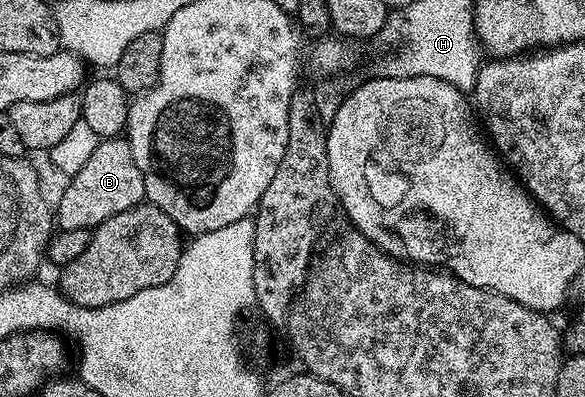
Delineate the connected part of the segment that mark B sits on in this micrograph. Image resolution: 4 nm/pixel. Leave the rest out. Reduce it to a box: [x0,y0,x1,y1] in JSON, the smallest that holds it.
[53,136,145,230]

